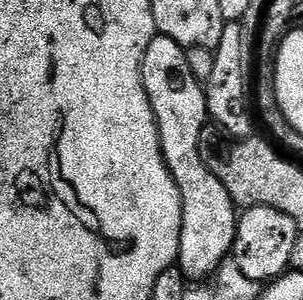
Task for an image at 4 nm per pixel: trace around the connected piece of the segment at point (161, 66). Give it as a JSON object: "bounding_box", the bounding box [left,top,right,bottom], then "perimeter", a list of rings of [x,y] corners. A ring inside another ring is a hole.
{"bounding_box":[142,35,240,283],"perimeter":[[[161,35],[155,36],[154,41],[148,43],[148,51],[144,51],[142,82],[144,83],[144,91],[152,103],[152,111],[156,115],[166,166],[182,196],[180,251],[176,265],[191,282],[202,283],[217,273],[222,262],[231,256],[240,216],[232,195],[228,195],[224,183],[220,183],[220,179],[216,179],[216,175],[212,175],[212,171],[208,171],[208,167],[204,167],[204,159],[200,159],[200,135],[208,125],[206,90],[203,82],[197,81],[192,75],[192,67],[188,67],[186,50],[172,39]]]}

